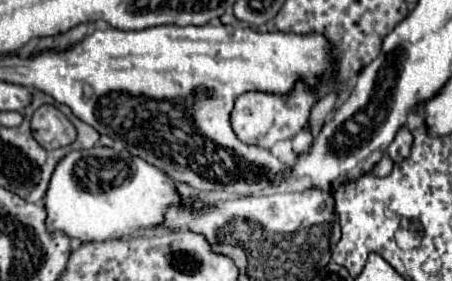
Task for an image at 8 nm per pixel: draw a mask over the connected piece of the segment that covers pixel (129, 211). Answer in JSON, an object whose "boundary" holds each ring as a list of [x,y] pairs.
{"boundary":[[[94,145],[92,149],[70,151],[62,157],[52,173],[48,191],[44,195],[46,203],[46,229],[48,233],[62,231],[70,239],[80,239],[82,243],[90,241],[106,241],[112,237],[122,237],[134,231],[148,231],[158,227],[170,207],[184,209],[180,187],[166,177],[158,167],[142,161],[140,157],[130,155],[126,149],[116,151],[114,147]]]}

